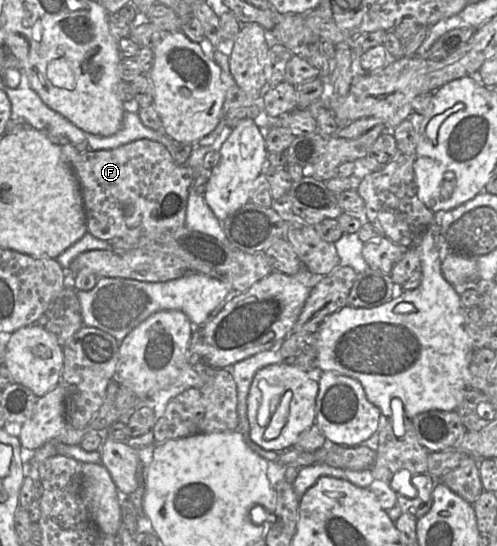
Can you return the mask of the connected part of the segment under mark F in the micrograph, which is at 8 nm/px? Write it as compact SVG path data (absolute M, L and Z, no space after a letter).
M67 138L52 139L71 165L83 197L87 232L101 240L121 239L134 246L149 243L155 236L185 225L189 186L195 178L195 170L178 165L168 149L150 139L140 139L115 149L81 152Z

